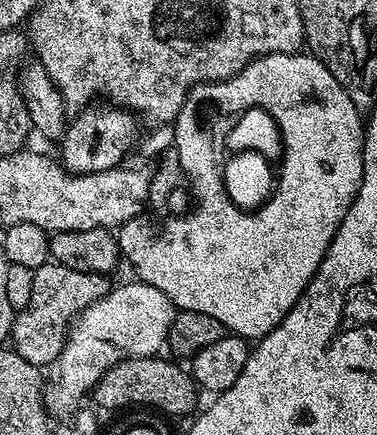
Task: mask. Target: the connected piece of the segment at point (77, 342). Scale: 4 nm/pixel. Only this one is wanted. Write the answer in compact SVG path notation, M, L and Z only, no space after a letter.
M140 281L114 286L99 301L83 309L74 318L66 336L63 349L57 357L57 387L48 388L47 407L50 412L69 413L78 406L84 395L88 396L103 377L103 373L119 365L124 359L148 359L156 356L160 347L166 346L173 324L173 302L159 289Z

